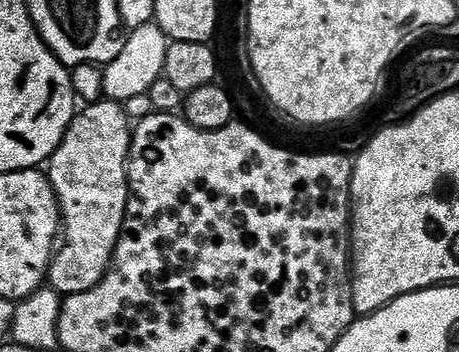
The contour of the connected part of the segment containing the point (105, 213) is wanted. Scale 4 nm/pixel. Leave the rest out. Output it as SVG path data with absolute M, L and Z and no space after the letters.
M99 99L83 113L81 110L68 127L60 147L56 147L56 151L49 159L48 180L54 196L58 198L61 241L51 256L44 277L49 288L56 290L60 295L83 293L100 281L110 267L110 258L114 256L118 236L122 234L128 196L126 160L130 154L132 132L132 121L126 118L126 113L122 109L125 108L117 101Z

